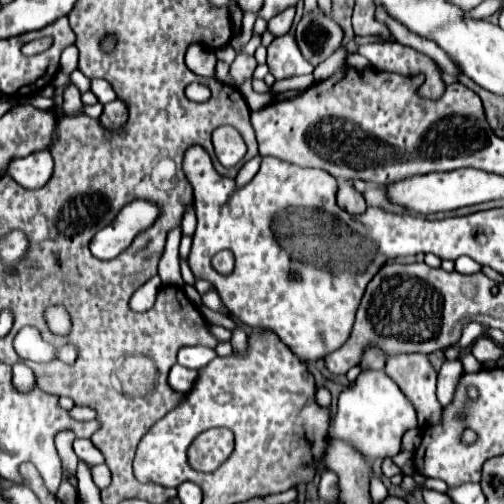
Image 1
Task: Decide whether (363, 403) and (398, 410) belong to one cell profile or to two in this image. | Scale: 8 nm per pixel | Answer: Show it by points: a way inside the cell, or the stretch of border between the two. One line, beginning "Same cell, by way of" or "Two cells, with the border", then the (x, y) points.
Same cell, by way of (381, 405)

